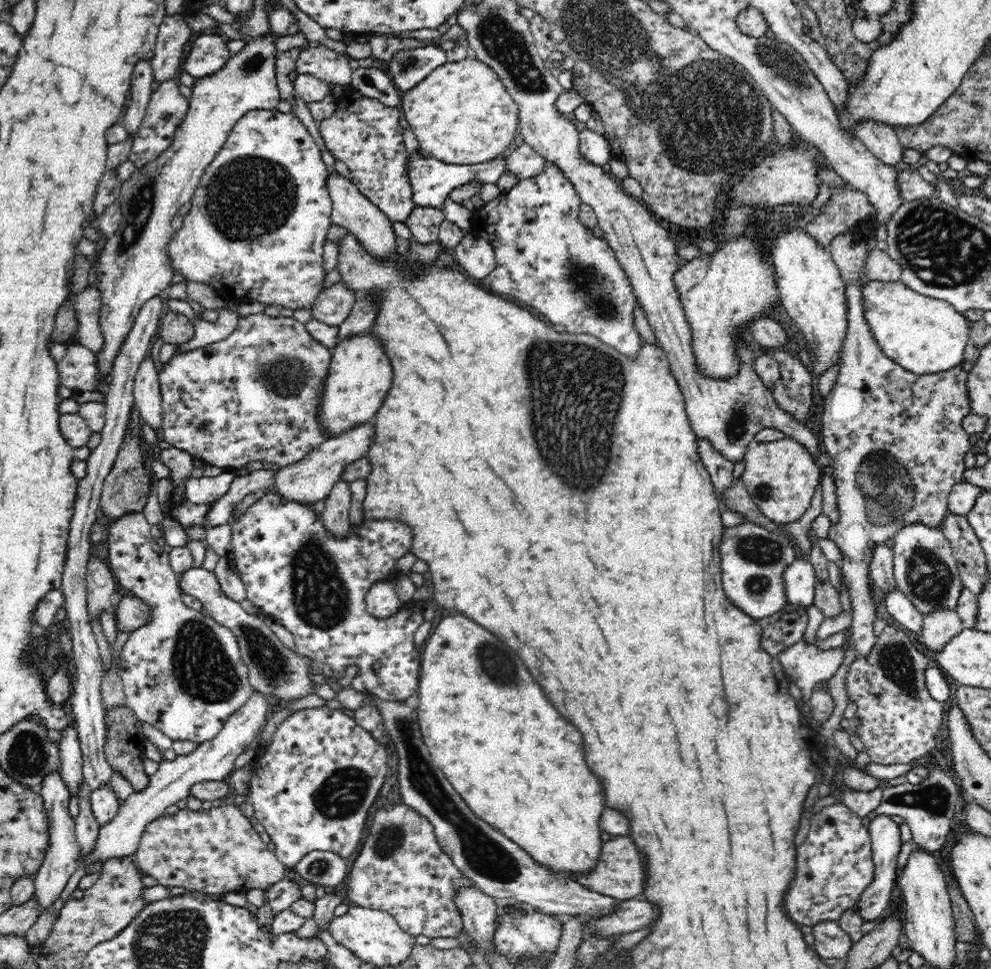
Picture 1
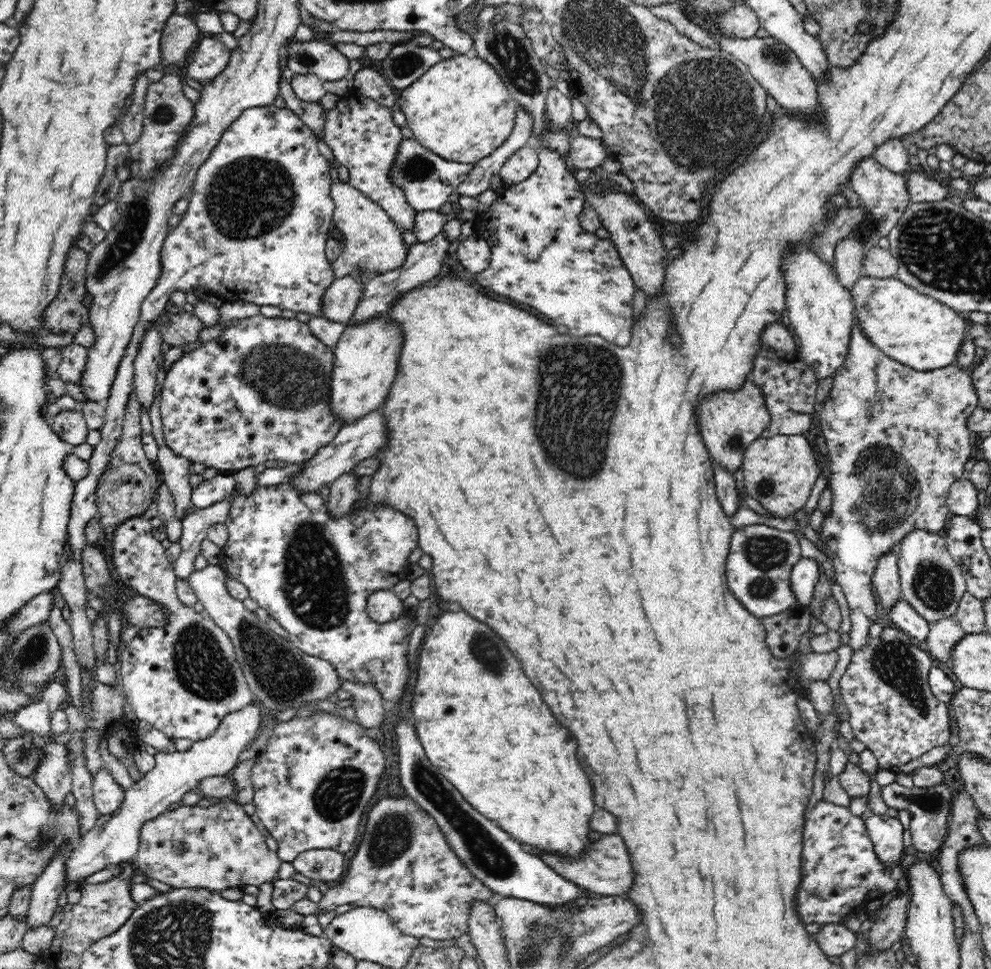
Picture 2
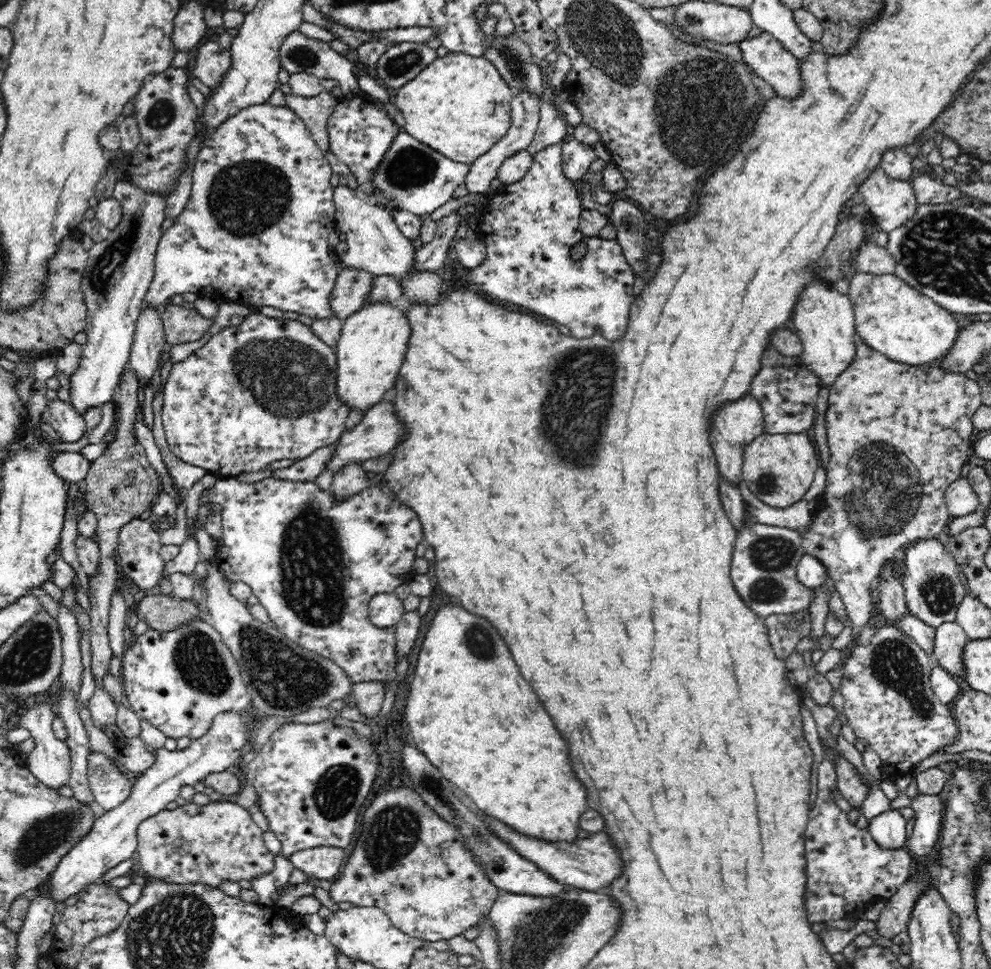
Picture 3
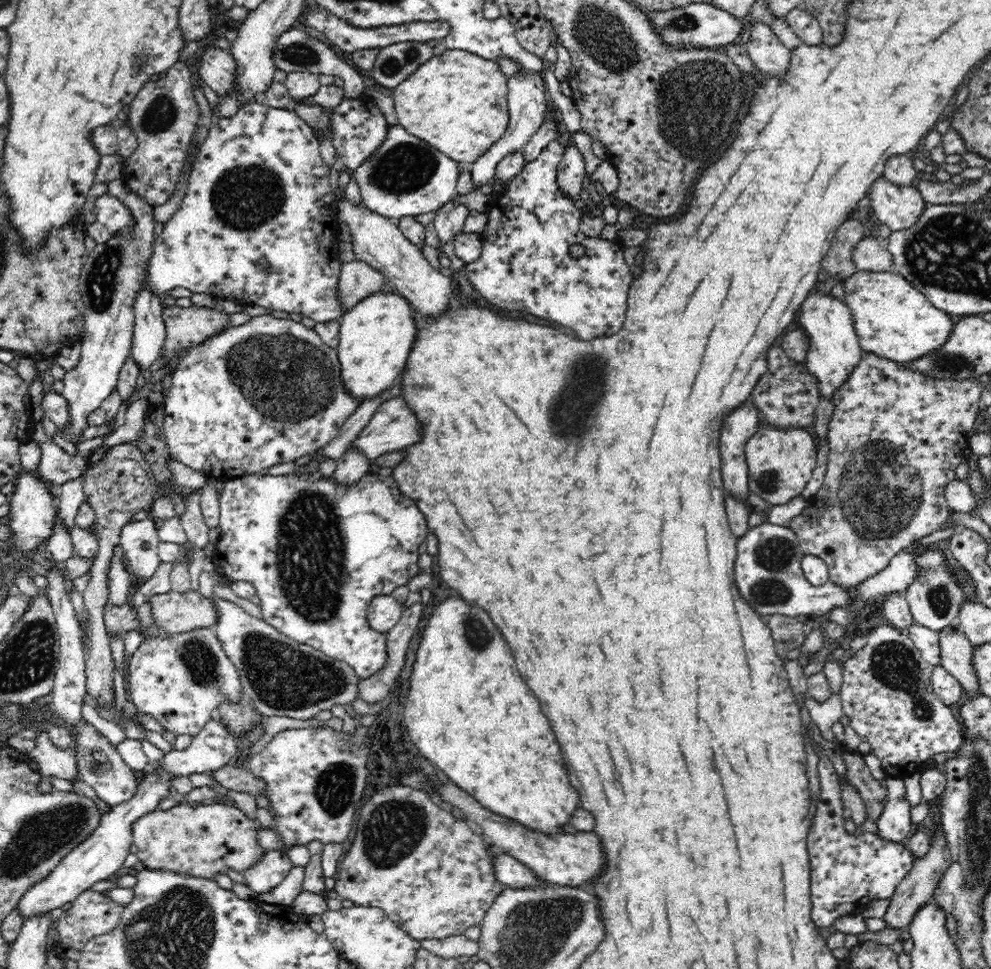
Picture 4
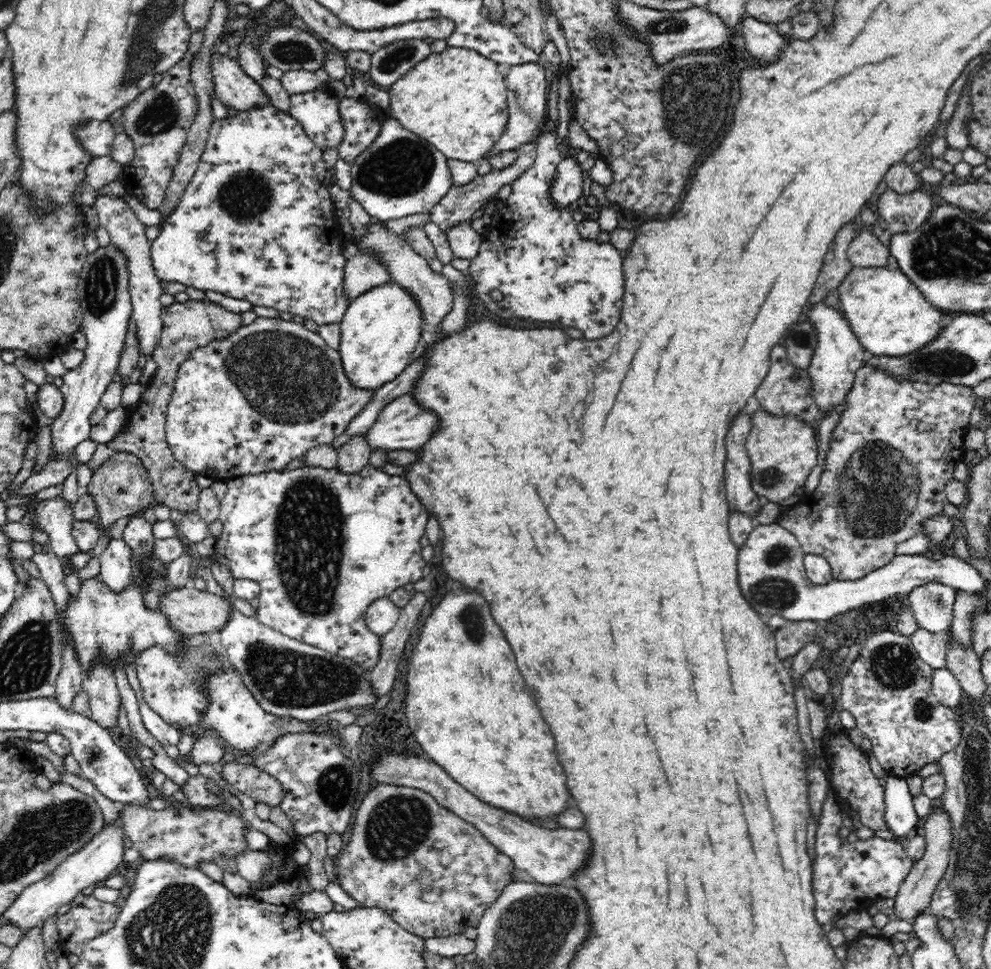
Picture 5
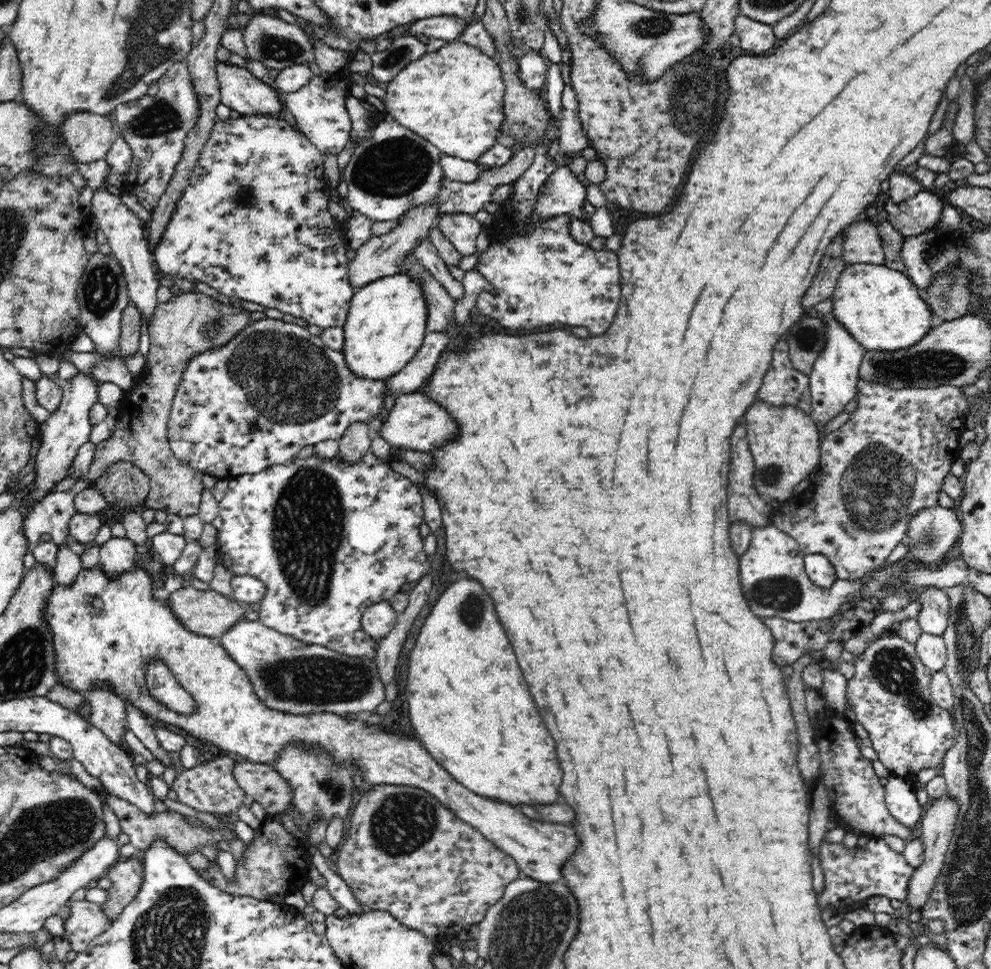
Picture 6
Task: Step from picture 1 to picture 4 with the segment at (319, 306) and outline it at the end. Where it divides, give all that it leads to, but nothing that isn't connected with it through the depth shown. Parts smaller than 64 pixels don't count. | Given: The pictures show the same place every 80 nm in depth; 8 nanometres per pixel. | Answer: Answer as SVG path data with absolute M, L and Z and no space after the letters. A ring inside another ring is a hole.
M362 261L341 263L336 297L342 311L349 311L367 296L378 292L382 288L384 275Z

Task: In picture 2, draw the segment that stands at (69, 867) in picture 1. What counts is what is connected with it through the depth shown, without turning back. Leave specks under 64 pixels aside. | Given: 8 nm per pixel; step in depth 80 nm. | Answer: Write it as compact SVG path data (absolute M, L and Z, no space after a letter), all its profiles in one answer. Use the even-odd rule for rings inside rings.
M52 743L43 748L43 761L35 772L35 783L48 797L52 811L61 813L66 806L64 799L71 792L72 773L68 767L66 745ZM64 840L58 846L56 854L44 866L42 874L34 880L30 906L27 912L30 928L50 923L54 911L60 909L58 897L66 886L66 863L74 848L75 843Z

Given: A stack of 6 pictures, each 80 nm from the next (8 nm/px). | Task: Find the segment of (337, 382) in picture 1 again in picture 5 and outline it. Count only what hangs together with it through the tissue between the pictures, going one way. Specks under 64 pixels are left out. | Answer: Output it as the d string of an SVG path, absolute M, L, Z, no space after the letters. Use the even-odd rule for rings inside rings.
M388 282L357 296L340 320L337 348L352 386L376 392L404 372L421 348L422 318L414 297L396 283Z

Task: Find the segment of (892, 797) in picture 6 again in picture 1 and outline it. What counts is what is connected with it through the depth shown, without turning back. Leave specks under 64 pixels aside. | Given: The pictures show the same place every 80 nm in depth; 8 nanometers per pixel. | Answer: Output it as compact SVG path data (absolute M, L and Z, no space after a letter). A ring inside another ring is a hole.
M878 815L871 819L869 825L869 835L871 836L872 860L874 863L874 878L872 882L862 892L860 900L856 902L856 913L864 922L878 922L889 908L891 890L895 884L896 862L900 852L900 825L891 816Z

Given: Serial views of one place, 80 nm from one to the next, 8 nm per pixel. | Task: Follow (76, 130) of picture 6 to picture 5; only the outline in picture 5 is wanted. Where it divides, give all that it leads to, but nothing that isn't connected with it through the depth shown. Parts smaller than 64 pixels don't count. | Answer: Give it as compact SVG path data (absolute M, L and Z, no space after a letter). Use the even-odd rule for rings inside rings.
M88 121L75 132L81 145L94 157L110 156L116 138L116 128L110 121Z

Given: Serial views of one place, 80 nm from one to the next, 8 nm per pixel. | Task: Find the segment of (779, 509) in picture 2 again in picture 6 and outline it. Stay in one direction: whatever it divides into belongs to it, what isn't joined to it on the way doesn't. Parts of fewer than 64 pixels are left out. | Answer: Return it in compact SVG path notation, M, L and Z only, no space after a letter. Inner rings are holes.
M756 400L755 404L747 408L742 421L747 426L749 450L755 463L753 486L763 498L776 500L780 503L789 501L793 494L799 493L810 481L811 476L819 468L821 444L816 421L796 407L774 407L760 400Z

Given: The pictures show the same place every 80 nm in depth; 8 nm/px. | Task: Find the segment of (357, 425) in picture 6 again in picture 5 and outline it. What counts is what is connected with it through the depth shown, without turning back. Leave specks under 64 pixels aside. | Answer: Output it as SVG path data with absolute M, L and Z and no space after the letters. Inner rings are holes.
M363 435L354 437L337 452L337 470L347 476L356 476L369 464L371 450Z

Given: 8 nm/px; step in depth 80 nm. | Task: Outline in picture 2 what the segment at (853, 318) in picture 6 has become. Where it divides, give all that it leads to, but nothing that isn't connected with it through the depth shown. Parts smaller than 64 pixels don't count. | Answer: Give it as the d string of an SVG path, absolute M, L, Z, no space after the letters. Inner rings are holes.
M862 276L849 291L862 330L892 360L922 372L955 364L960 347L967 338L969 320L965 315L909 287L897 277Z

